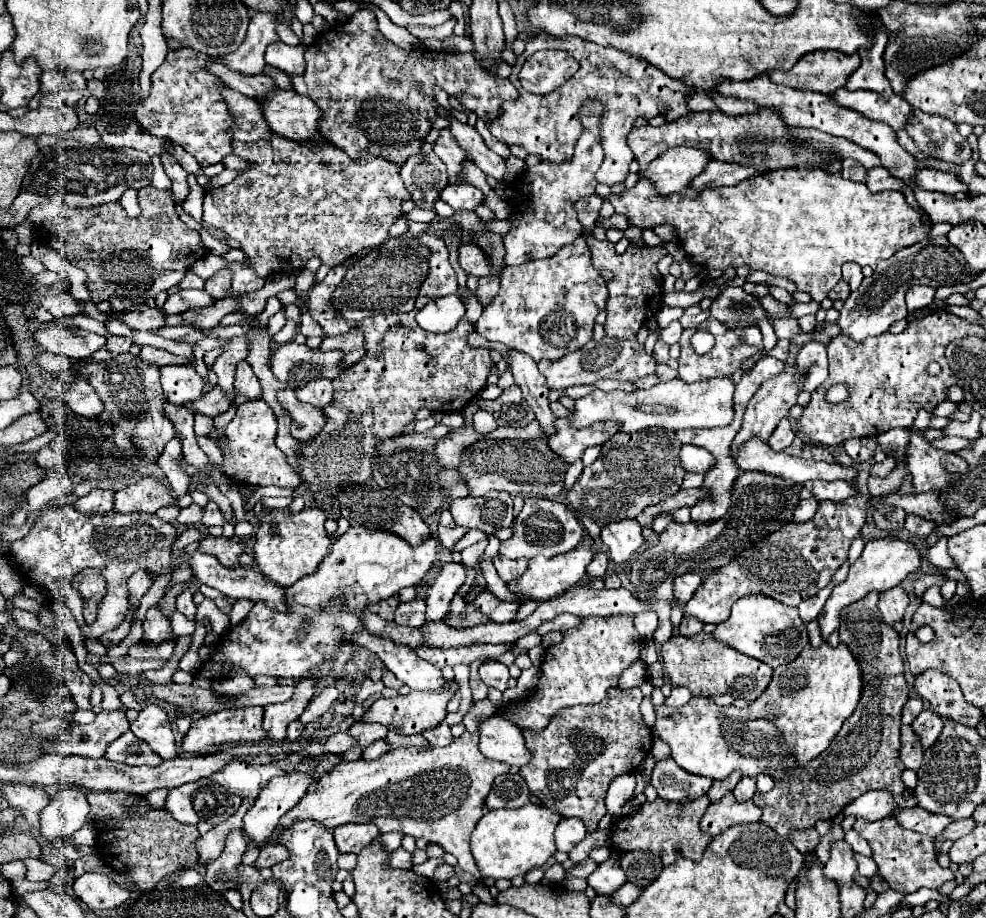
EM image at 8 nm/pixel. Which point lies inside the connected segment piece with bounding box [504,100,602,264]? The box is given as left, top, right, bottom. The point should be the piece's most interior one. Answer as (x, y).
(548, 221)

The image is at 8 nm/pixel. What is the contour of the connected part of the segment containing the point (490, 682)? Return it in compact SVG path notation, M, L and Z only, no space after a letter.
M486 662L484 666L480 666L480 680L486 686L504 692L508 688L508 680L510 680L508 666L504 666L500 662Z

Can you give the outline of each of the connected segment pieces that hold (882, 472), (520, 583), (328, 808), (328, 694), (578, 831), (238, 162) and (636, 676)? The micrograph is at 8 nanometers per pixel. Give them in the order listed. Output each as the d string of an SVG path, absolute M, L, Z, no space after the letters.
M886 458L886 460L882 460L882 462L878 462L878 464L874 464L874 466L870 468L870 476L880 476L880 478L884 478L884 476L888 476L888 474L896 468L896 464L898 464L898 462L894 462L894 458Z
M578 546L578 550L570 550L570 554L558 554L558 558L534 556L522 578L510 582L510 592L518 594L522 600L536 600L536 602L544 602L558 594L564 594L566 590L576 586L578 580L584 576L584 570L590 564L592 556L594 550L590 546Z
M468 732L444 748L396 748L372 762L362 758L354 762L342 760L318 778L314 792L306 792L302 800L282 816L278 830L274 830L274 838L266 844L278 844L284 830L306 818L320 822L328 830L348 822L374 822L382 834L404 832L440 844L458 858L462 870L470 872L478 884L486 886L470 854L470 834L484 816L482 804L494 778L508 770L510 766L484 758L478 750L478 734Z
M324 688L324 690L308 704L308 708L306 708L304 714L300 716L300 720L302 720L304 724L310 724L312 720L316 720L318 716L322 716L322 714L328 710L328 706L336 700L336 696L338 696L338 690Z
M564 818L556 828L556 846L562 852L570 852L578 842L586 838L588 830L580 818Z
M230 154L230 156L224 158L224 166L232 168L232 170L246 170L246 168L250 168L250 162L240 158L240 156L236 156L236 154Z
M638 660L638 662L634 662L628 670L624 670L624 674L620 676L620 684L618 684L618 686L620 686L622 690L628 690L628 688L632 688L632 686L640 686L644 680L646 680L644 662Z

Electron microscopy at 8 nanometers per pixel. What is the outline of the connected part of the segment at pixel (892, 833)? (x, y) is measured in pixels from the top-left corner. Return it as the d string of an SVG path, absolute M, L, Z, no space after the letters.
M858 818L854 824L854 830L868 840L868 844L872 848L872 858L878 864L878 874L896 892L910 894L920 888L940 888L944 882L954 878L952 870L944 870L936 862L934 838L926 838L924 834L904 830L894 818L884 818L884 820L876 820L876 822L866 822L866 820Z

